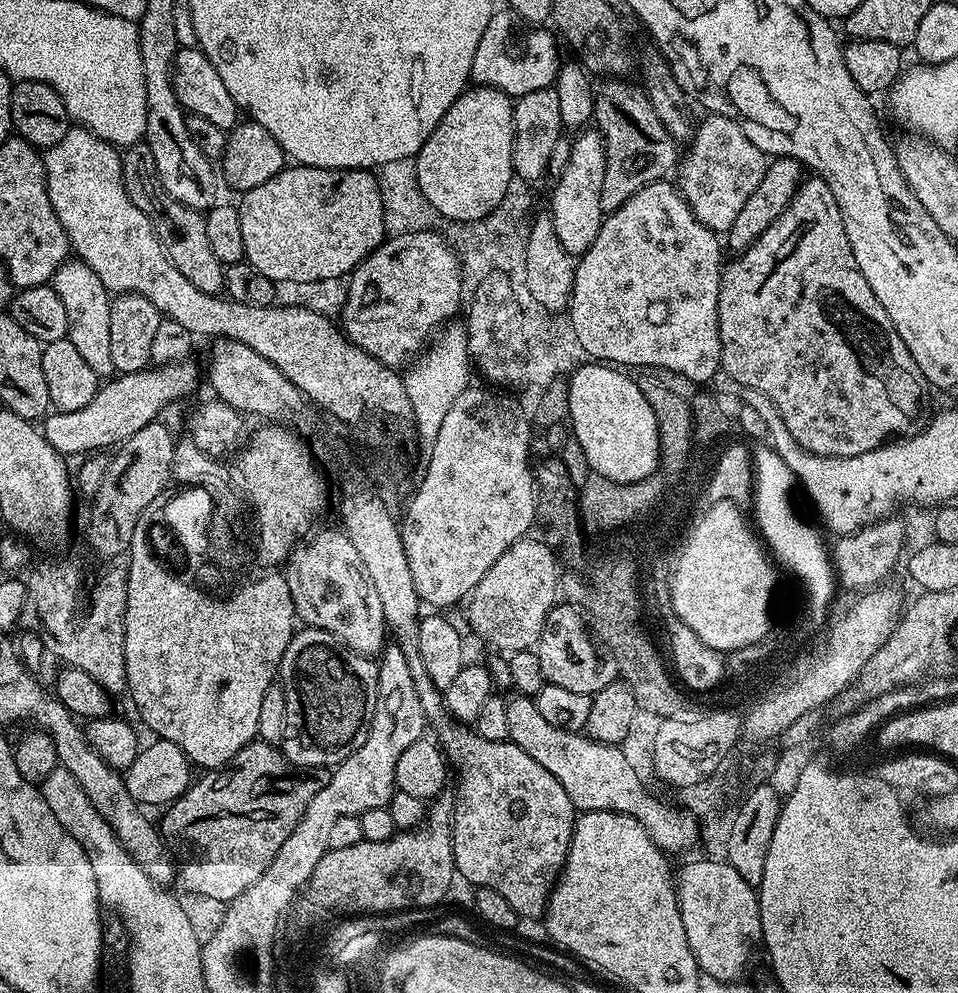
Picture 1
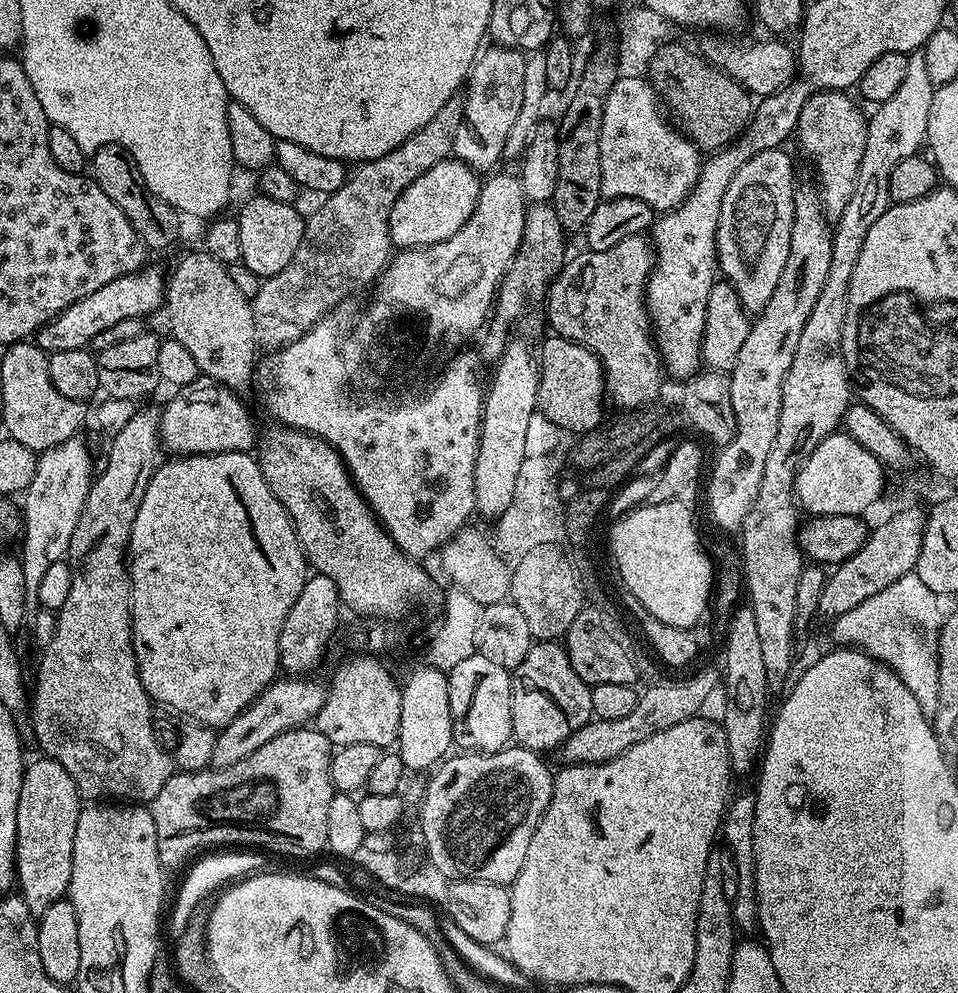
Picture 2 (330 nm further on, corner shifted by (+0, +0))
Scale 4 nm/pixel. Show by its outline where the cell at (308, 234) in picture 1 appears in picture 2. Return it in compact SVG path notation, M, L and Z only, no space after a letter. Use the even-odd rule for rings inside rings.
M259 194L253 196L253 200L246 201L235 217L238 222L238 235L242 241L239 263L250 266L254 274L267 278L284 270L290 258L294 256L303 236L305 217L300 216L296 204L274 202L274 198Z

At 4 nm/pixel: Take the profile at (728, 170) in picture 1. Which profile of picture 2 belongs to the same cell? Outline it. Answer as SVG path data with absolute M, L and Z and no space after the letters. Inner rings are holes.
M778 147L762 150L762 154L754 154L754 158L750 158L750 162L746 162L742 166L742 170L738 170L738 174L734 174L730 186L726 186L726 198L722 198L722 214L718 218L718 234L716 235L718 272L730 286L734 286L740 299L740 305L749 314L759 314L766 306L766 302L770 302L770 296L774 294L774 286L778 286L778 278L782 278L782 270L786 270L786 258L790 258L790 230L794 226L794 198L798 192L794 184L792 188L792 160L784 151L783 147Z

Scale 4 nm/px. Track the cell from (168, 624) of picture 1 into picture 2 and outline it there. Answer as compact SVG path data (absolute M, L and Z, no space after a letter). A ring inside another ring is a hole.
M215 452L212 456L181 456L179 458L168 459L172 460L166 461L164 465L161 463L153 471L150 482L146 486L146 494L142 494L142 502L138 506L138 514L134 518L134 526L128 539L126 560L130 565L130 579L132 581L132 649L136 655L136 665L138 666L138 674L142 678L142 686L148 692L151 700L157 705L165 704L166 707L173 708L176 712L181 712L181 717L197 720L200 724L207 724L213 730L219 730L225 724L230 723L242 710L250 707L252 701L261 692L265 692L273 680L277 679L278 673L281 671L278 638L282 634L282 622L286 622L286 614L290 614L290 606L294 606L294 602L298 599L298 594L302 594L302 586L307 582L310 575L310 565L304 559L304 551L296 537L292 519L286 514L282 502L278 502L278 498L274 498L270 486L266 486L266 478L262 478L262 470L255 455L248 452Z

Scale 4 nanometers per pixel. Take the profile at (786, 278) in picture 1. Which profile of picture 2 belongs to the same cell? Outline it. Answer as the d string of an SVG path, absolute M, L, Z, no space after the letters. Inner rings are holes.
M844 90L813 92L802 106L794 133L795 139L800 139L801 150L816 167L815 183L818 185L820 202L828 214L843 212L846 202L850 202L854 182L858 182L858 166L862 166L862 153L866 151L868 121L865 113L860 113L848 96L851 95Z

